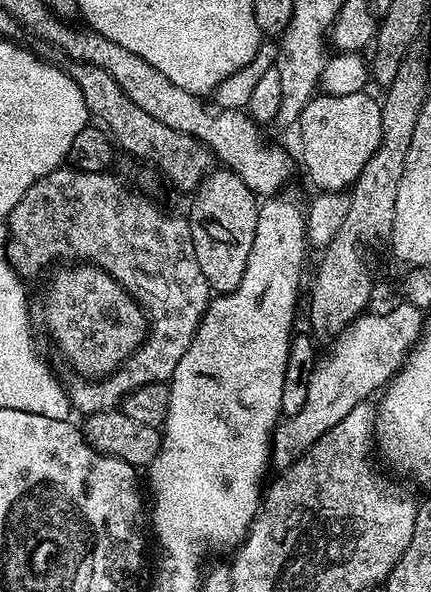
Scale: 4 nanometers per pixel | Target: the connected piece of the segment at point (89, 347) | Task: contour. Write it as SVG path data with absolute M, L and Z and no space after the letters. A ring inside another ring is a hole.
M61 265L53 273L53 280L45 291L45 327L49 330L54 345L61 350L62 357L81 374L78 376L89 381L103 379L117 370L145 342L149 320L141 310L140 303L124 287L120 287L102 267Z

